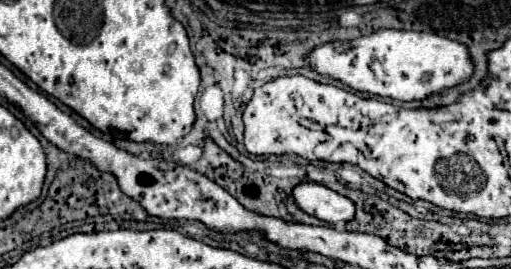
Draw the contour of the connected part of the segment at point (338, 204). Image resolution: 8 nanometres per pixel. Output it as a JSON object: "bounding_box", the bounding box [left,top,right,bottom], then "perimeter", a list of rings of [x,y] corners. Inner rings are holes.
{"bounding_box":[293,183,355,225],"perimeter":[[[317,183],[297,185],[293,189],[293,197],[305,213],[331,225],[347,223],[355,217],[355,203],[351,199]]]}

